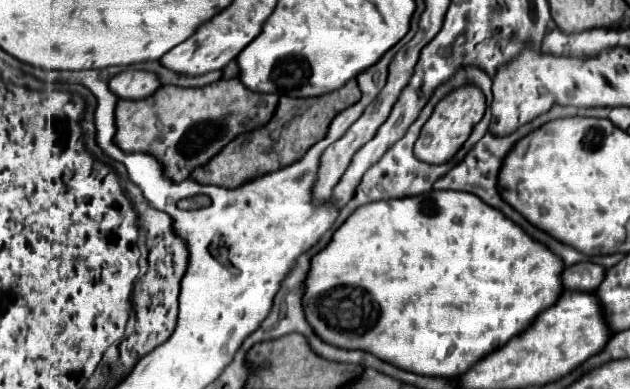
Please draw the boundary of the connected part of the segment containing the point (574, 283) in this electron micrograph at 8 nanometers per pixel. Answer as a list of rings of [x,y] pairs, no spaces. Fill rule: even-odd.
[[[578,263],[578,265],[570,265],[564,267],[562,271],[562,287],[566,291],[570,289],[582,289],[582,291],[594,291],[602,279],[604,279],[606,269],[594,263]]]

